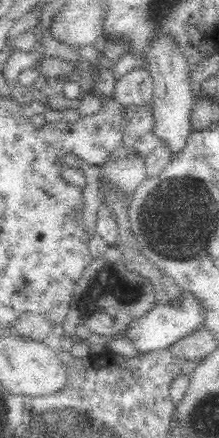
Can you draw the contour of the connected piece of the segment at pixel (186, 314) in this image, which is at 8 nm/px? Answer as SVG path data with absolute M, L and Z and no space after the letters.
M184 293L185 303L181 305L167 305L167 307L153 307L147 313L131 319L123 331L123 338L127 337L131 341L131 345L140 351L141 353L147 353L159 348L168 349L170 345L173 345L179 338L189 335L193 330L199 328L201 316L199 316L198 304L195 299Z

